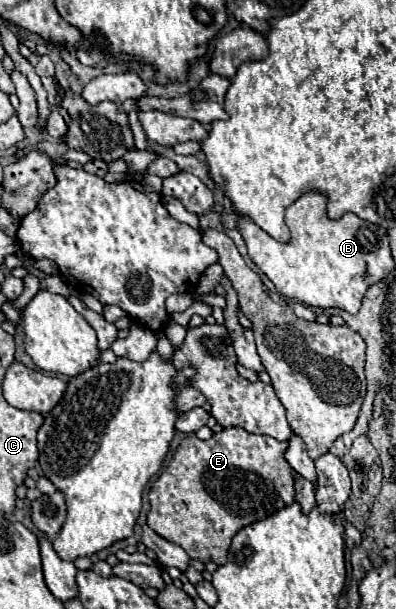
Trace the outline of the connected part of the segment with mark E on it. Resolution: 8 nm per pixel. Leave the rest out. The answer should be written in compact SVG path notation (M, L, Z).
M241 427L213 433L207 441L195 435L185 437L149 491L149 527L181 545L191 559L225 563L227 547L241 527L265 519L295 499L293 471L283 459L285 449L287 443L247 433Z

